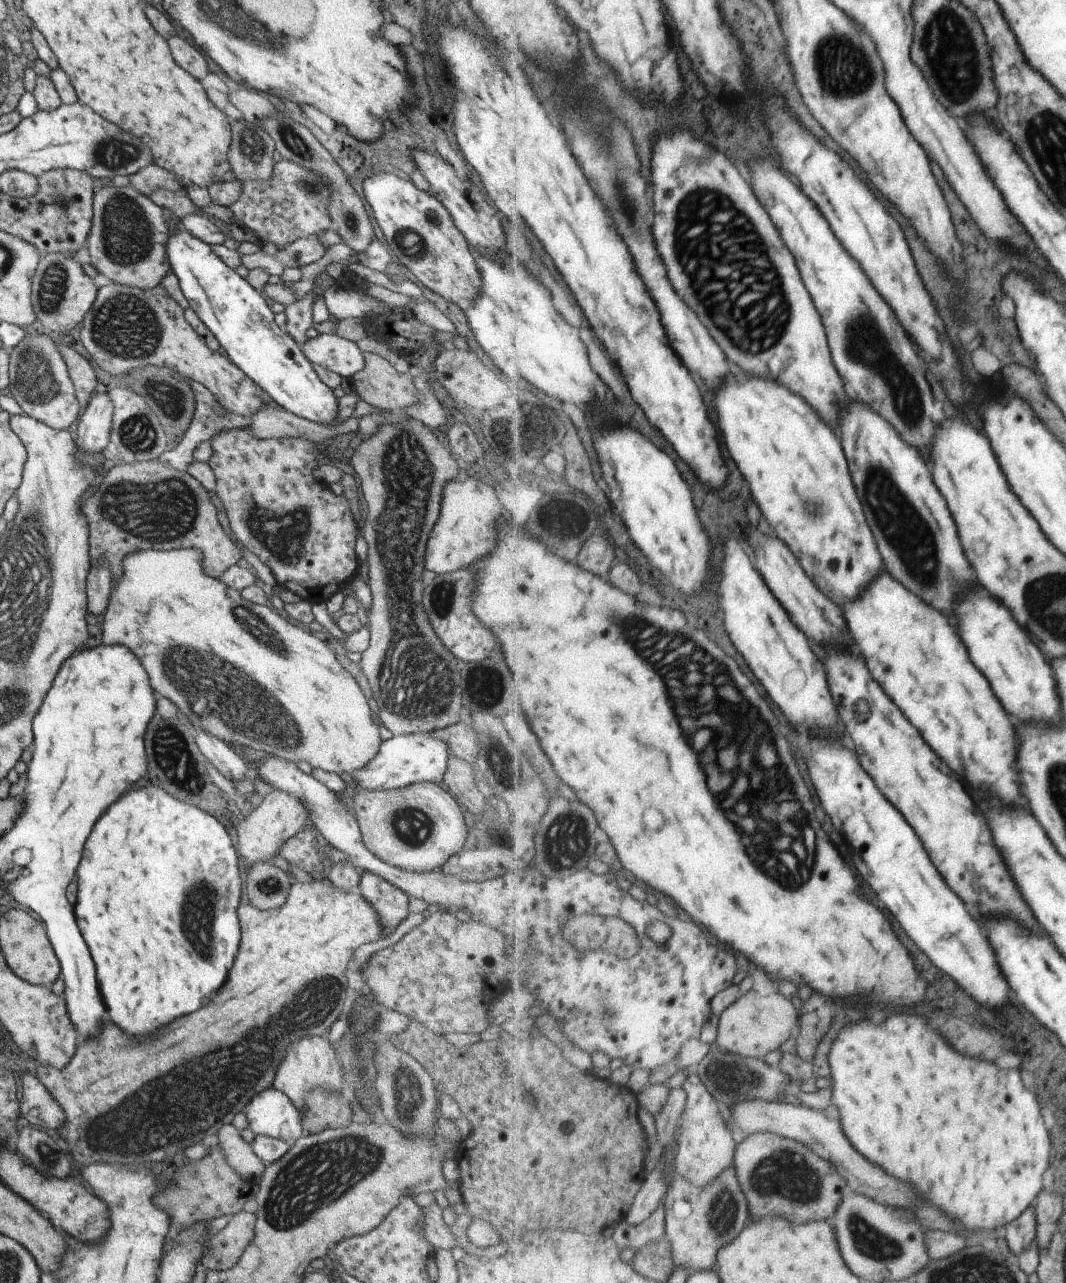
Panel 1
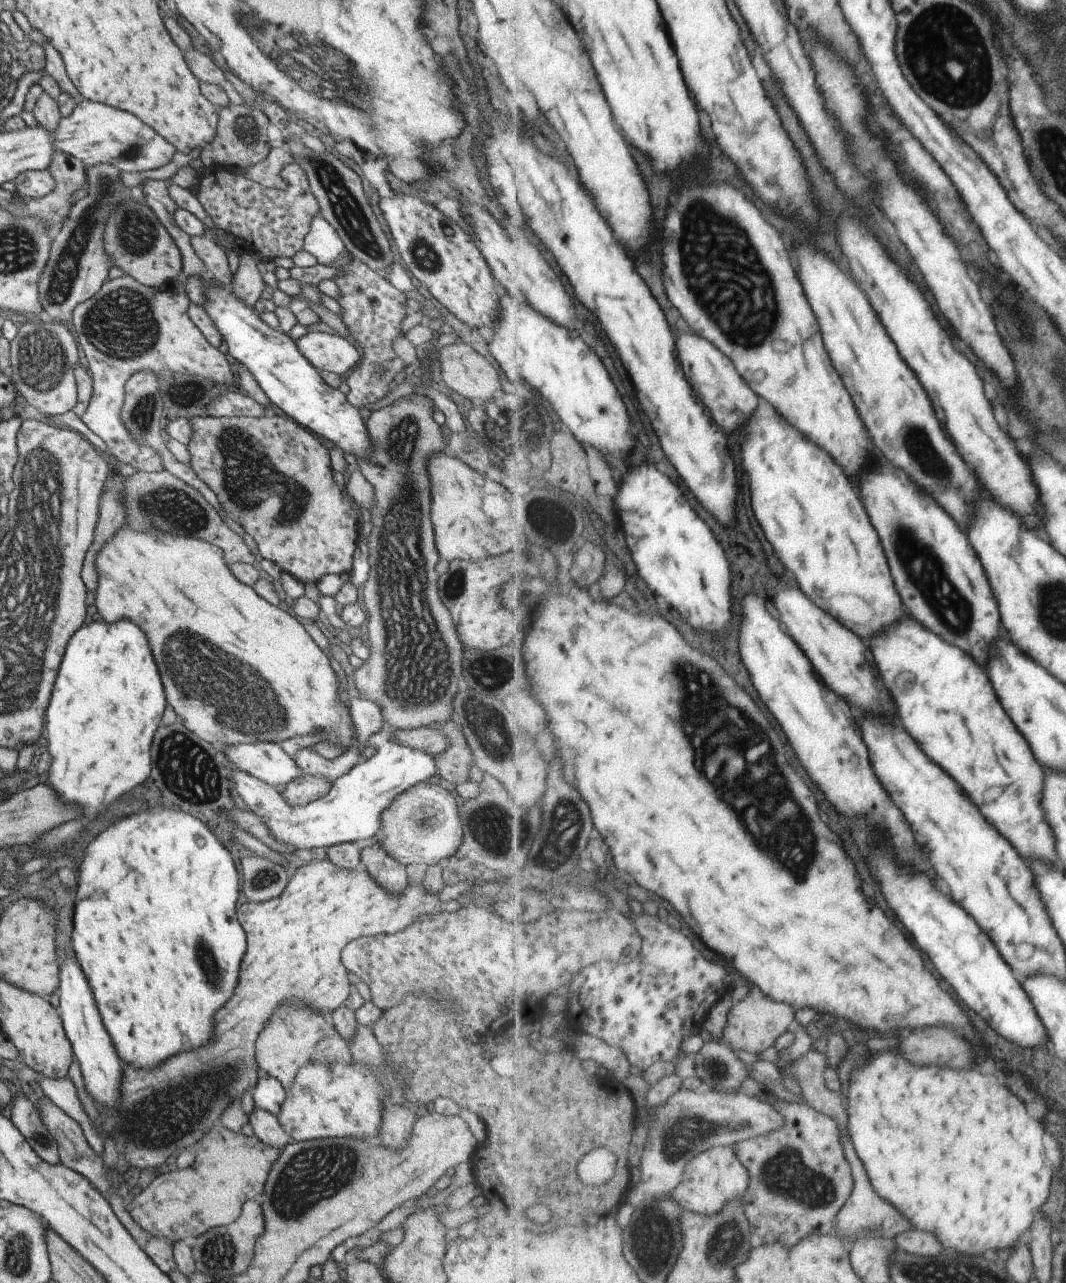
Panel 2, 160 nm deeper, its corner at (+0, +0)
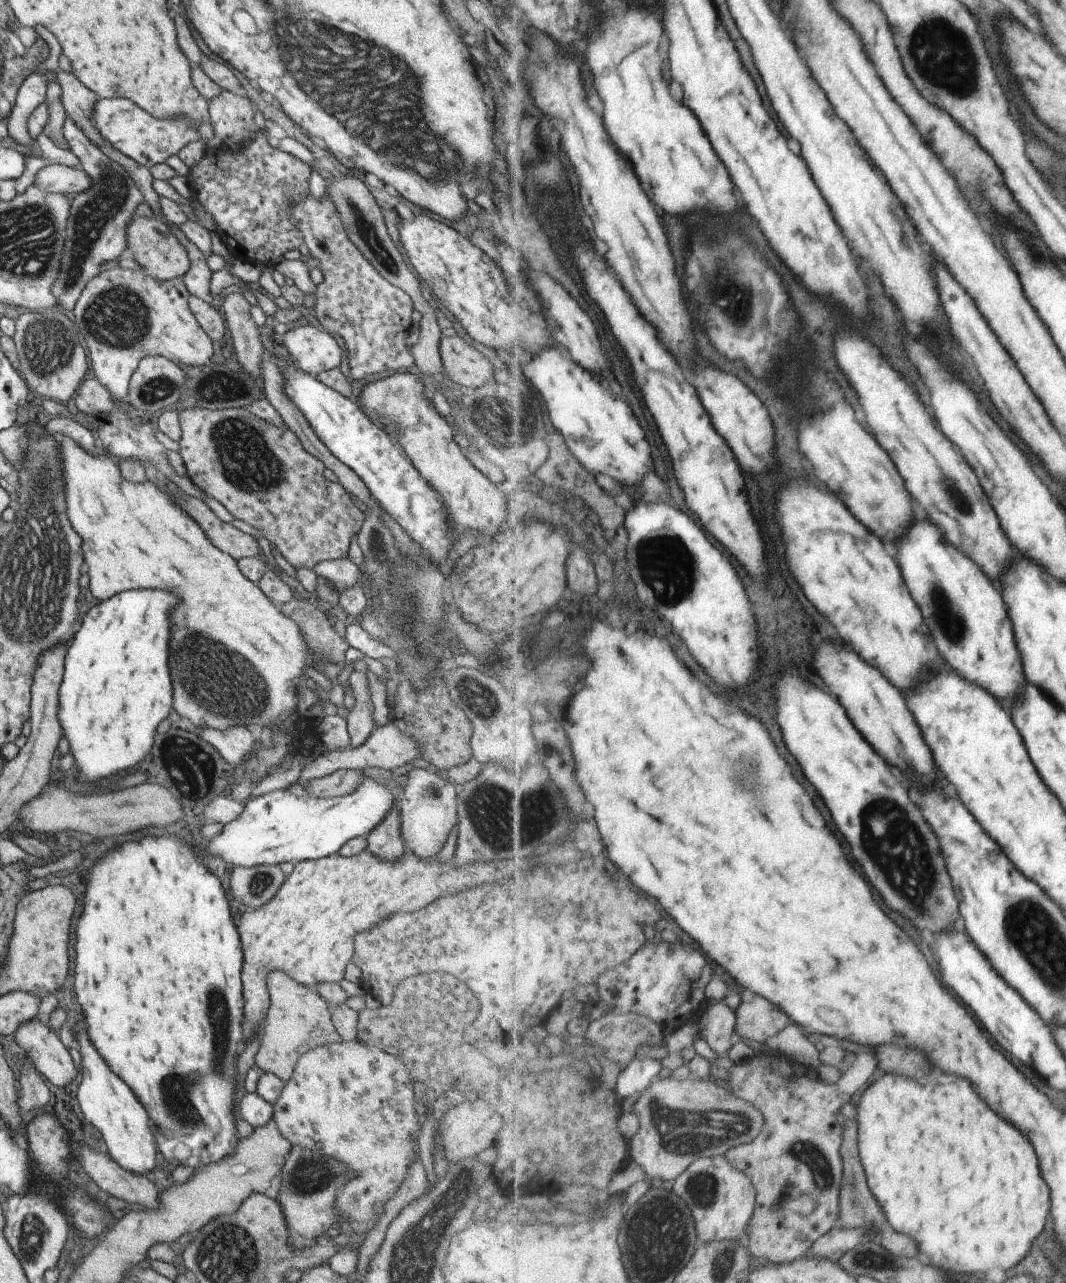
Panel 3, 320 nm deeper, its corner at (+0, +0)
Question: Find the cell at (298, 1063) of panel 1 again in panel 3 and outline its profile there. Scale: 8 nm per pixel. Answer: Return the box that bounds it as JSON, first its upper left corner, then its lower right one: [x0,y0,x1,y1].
[254,970,342,1082]

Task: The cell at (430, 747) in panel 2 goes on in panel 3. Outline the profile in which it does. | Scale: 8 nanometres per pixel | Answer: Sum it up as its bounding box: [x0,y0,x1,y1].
[295,723,419,785]

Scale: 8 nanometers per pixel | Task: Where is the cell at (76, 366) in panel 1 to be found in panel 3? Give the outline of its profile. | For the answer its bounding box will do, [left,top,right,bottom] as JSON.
[73,379,111,416]

